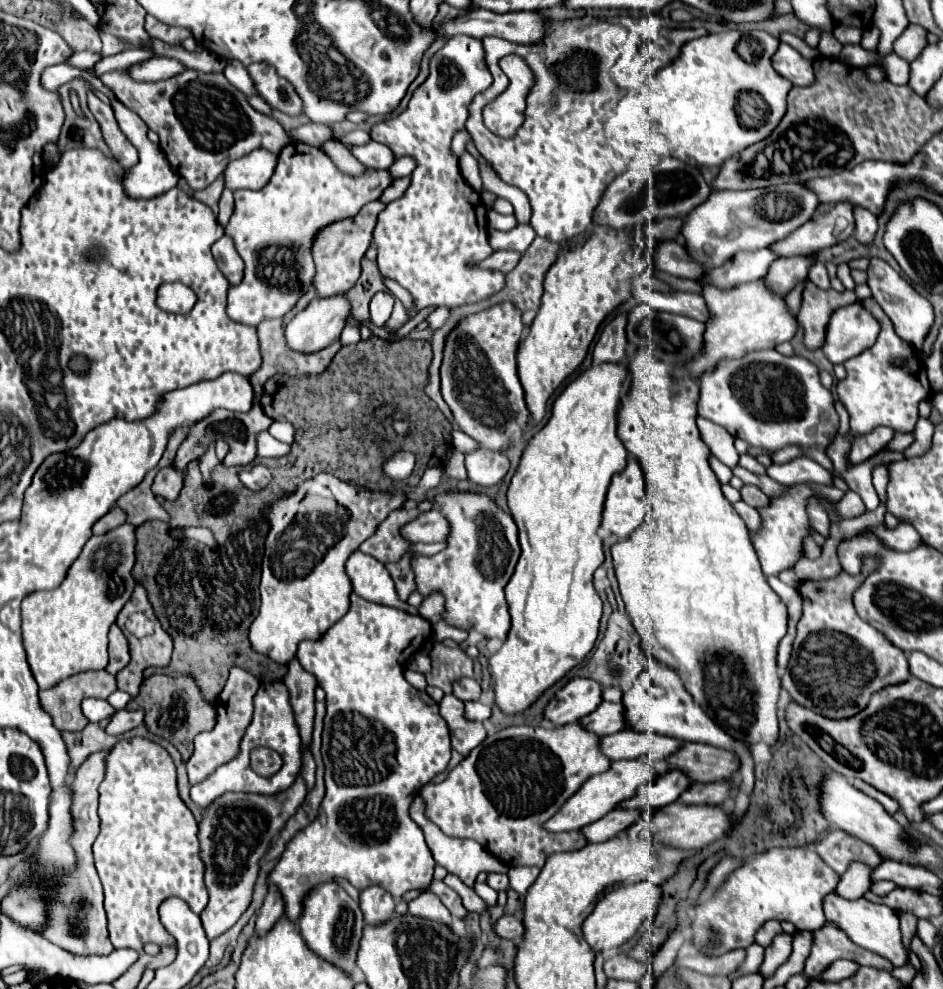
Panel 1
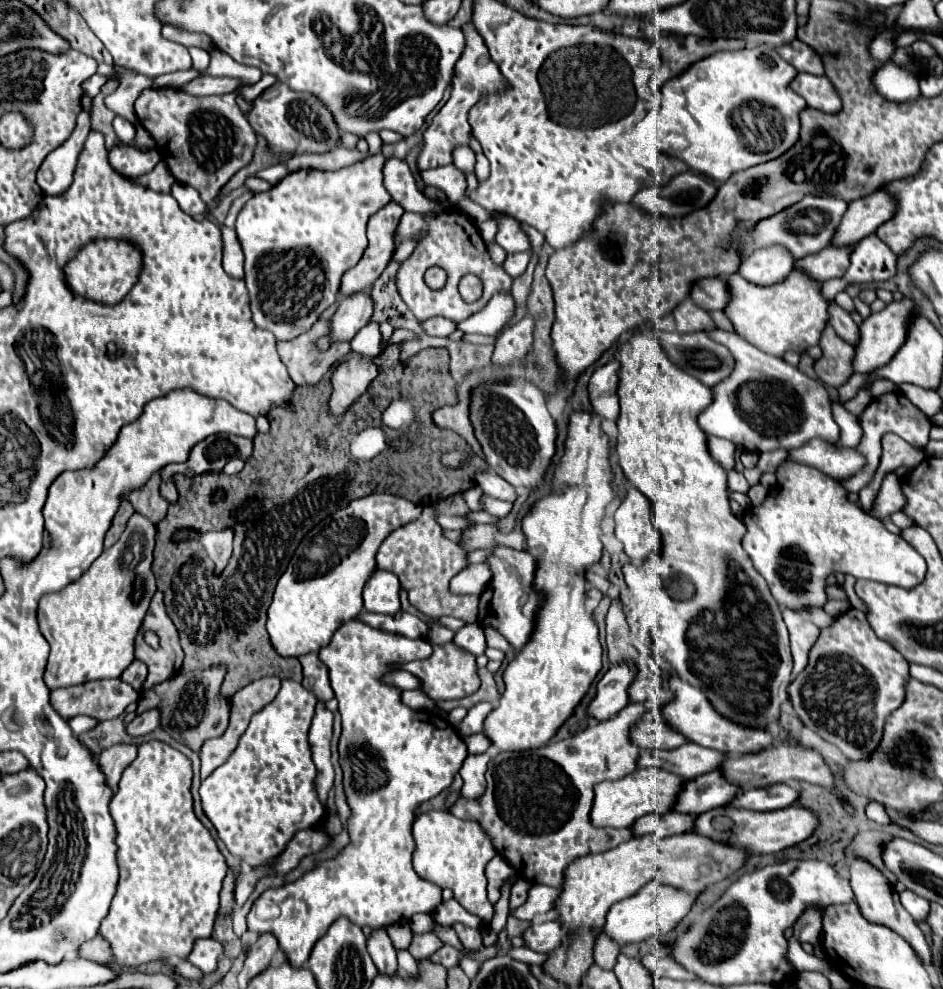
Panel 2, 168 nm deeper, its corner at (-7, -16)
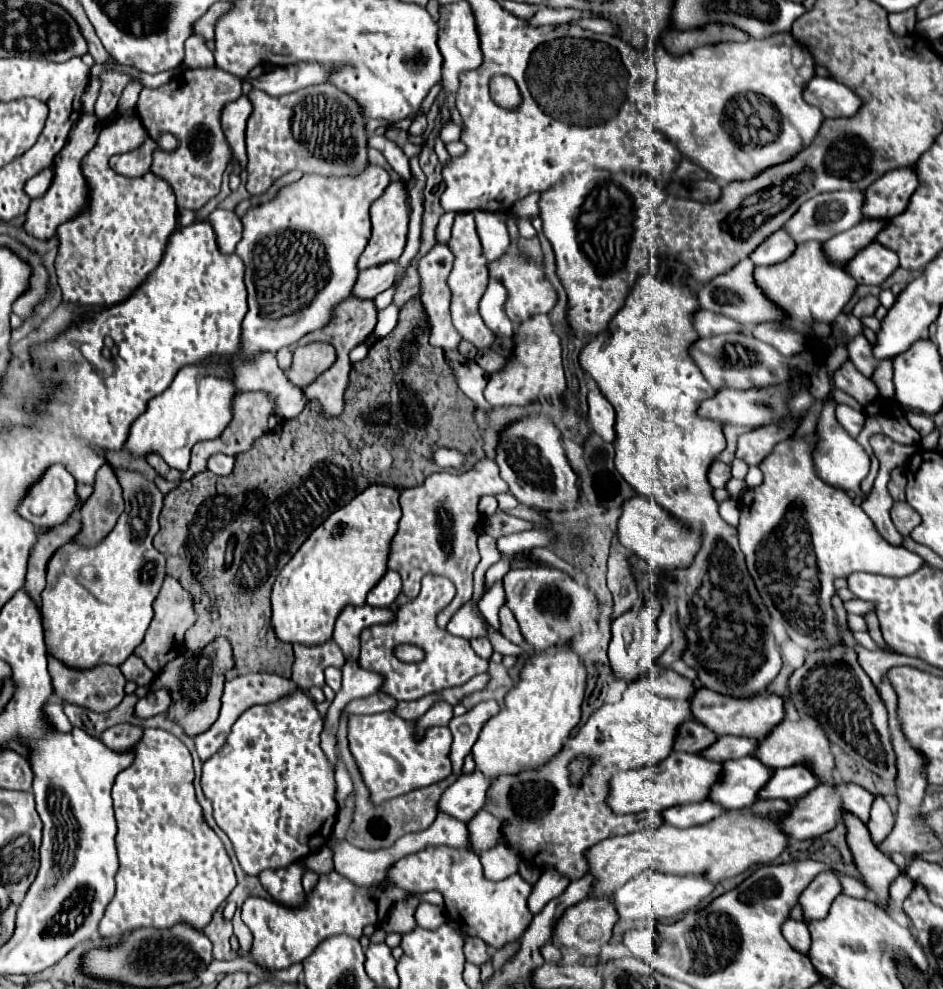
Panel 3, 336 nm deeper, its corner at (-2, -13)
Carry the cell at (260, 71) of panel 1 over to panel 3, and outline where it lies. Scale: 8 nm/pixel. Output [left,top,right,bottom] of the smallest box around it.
[246,85,368,195]

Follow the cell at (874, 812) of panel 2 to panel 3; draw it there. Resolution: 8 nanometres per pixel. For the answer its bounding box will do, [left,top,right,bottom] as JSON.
[780,783,874,839]

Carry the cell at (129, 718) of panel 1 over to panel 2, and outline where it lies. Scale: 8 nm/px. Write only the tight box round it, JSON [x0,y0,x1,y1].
[127,710,159,736]

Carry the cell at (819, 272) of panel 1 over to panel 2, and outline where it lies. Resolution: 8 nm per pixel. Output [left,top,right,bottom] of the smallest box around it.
[829,300,859,344]

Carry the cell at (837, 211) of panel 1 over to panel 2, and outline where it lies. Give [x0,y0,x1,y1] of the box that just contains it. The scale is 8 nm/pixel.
[831,188,895,248]

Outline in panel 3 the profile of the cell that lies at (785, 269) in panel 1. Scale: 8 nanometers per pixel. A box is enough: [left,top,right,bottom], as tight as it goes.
[824,219,886,263]

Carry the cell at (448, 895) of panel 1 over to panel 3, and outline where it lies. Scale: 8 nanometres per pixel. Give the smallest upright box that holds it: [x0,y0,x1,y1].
[464,939,490,965]

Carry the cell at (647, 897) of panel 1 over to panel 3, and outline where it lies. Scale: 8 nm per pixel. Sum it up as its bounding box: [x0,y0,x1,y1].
[614,869,714,919]

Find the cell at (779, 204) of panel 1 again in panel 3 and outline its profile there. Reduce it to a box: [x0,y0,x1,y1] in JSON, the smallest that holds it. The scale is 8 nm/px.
[786,191,864,243]

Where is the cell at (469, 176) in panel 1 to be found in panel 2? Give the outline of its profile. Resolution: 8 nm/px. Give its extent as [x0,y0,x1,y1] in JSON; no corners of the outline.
[455,146,475,174]

